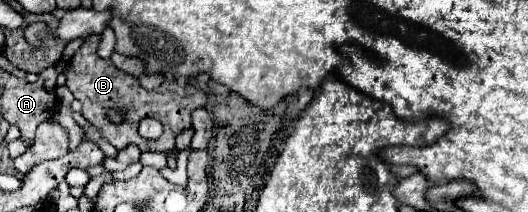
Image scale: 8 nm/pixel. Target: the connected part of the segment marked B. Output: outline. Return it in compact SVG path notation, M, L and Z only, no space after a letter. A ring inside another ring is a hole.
M101 35L97 37L89 37L89 41L85 41L81 45L81 49L75 53L75 61L71 59L69 67L65 69L65 77L67 77L67 87L71 89L71 93L75 95L75 99L79 99L83 103L83 117L95 125L103 137L117 149L123 149L123 141L125 147L135 143L141 151L167 151L175 147L175 137L191 127L191 113L199 107L207 105L207 93L193 87L193 85L179 85L175 81L163 81L157 89L147 91L145 87L141 87L139 79L117 69L113 65L111 59L101 59L97 55L97 47L99 47ZM109 109L117 109L123 111L123 121L121 123L113 123L107 117ZM145 117L153 117L157 121L163 123L163 135L157 141L149 141L143 139L137 133L139 121Z

